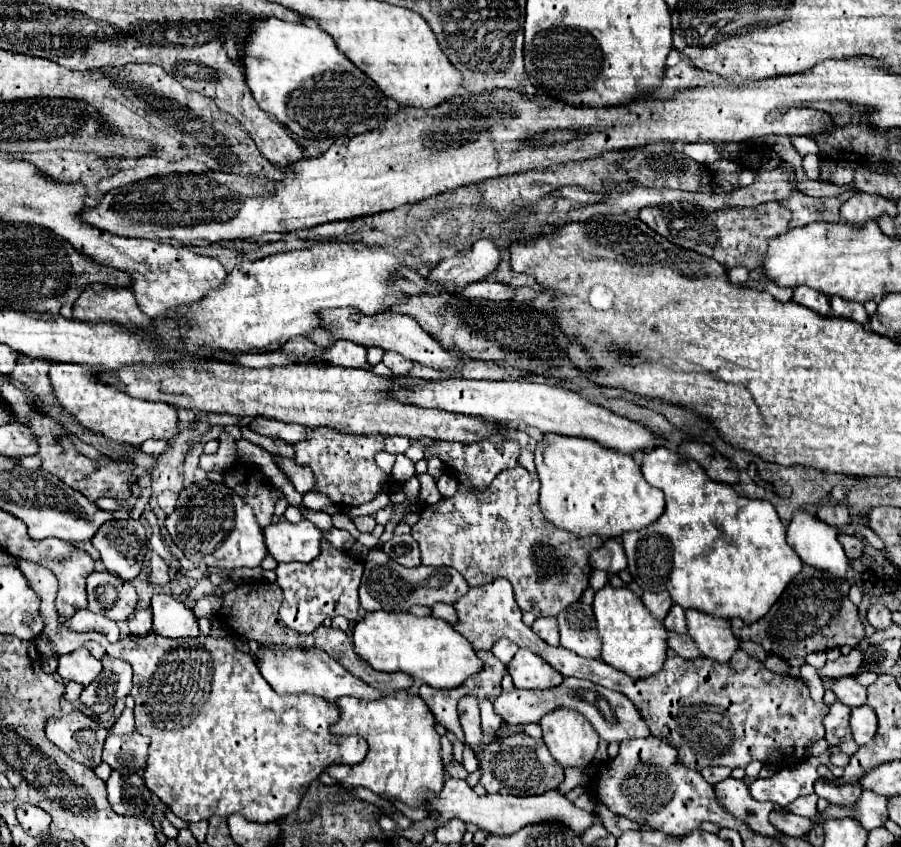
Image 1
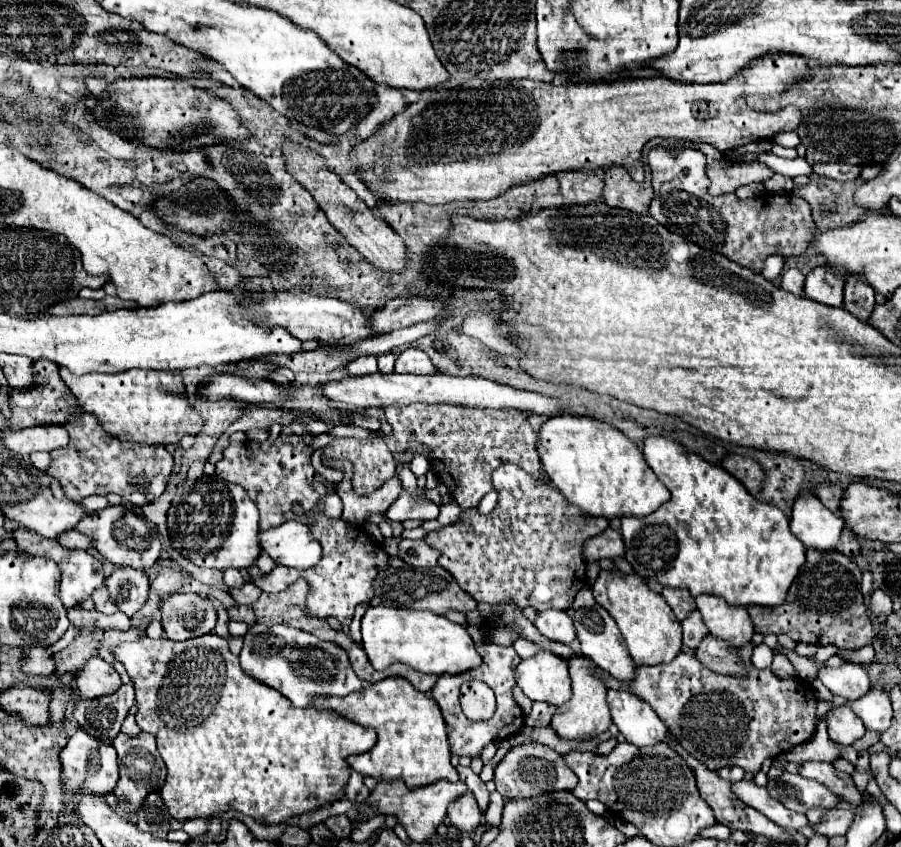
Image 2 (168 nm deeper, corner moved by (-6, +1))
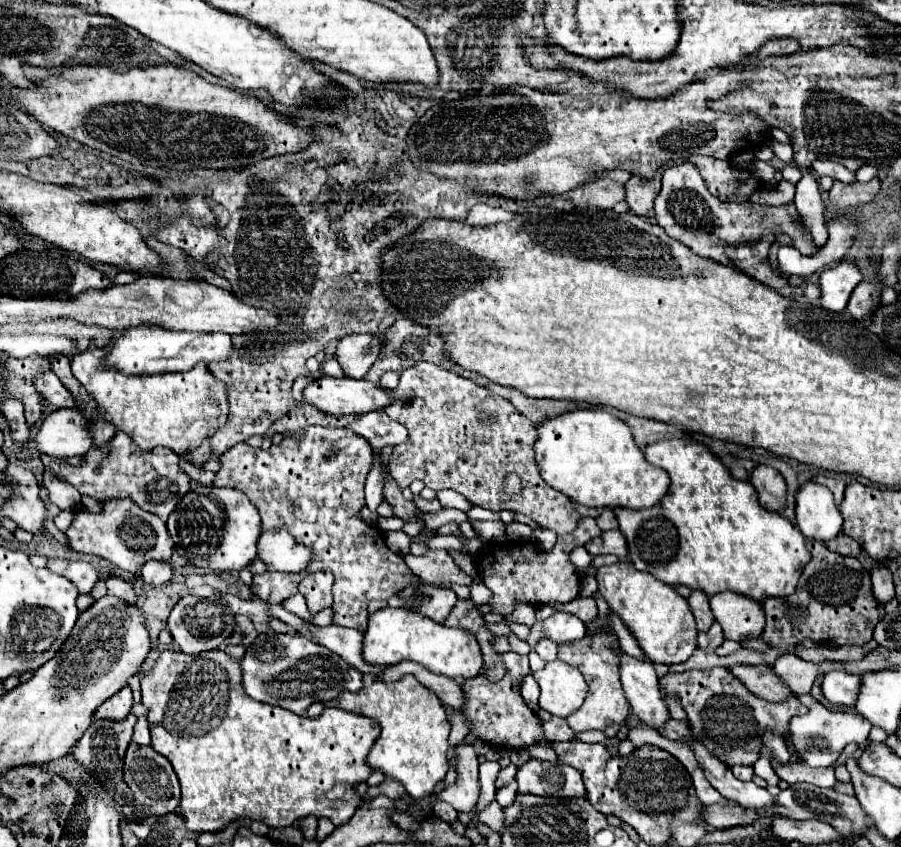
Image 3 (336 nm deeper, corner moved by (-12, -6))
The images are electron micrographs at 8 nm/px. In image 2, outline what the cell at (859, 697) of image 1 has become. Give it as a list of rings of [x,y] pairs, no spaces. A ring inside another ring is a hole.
[[[842,663],[840,667],[822,667],[818,679],[832,695],[840,695],[848,701],[854,701],[868,693],[870,677],[858,663]]]

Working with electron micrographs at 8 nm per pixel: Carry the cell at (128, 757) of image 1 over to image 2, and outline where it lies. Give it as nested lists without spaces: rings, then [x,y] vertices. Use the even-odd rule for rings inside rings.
[[[120,733],[114,741],[112,747],[118,753],[118,767],[120,767],[120,781],[114,791],[120,809],[128,813],[136,813],[136,809],[142,805],[142,801],[148,797],[150,791],[160,791],[164,781],[166,781],[166,765],[156,749],[156,739],[150,733],[140,733],[136,737]]]

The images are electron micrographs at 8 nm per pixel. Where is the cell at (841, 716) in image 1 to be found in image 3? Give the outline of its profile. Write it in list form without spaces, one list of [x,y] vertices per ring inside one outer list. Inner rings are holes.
[[[812,694],[802,696],[802,702],[808,706],[808,712],[804,716],[794,716],[790,720],[790,738],[796,746],[796,750],[802,754],[804,762],[810,766],[830,766],[838,760],[842,748],[850,742],[862,744],[868,738],[870,724],[860,714],[846,710],[846,712],[830,712],[826,710],[818,700],[812,698]]]

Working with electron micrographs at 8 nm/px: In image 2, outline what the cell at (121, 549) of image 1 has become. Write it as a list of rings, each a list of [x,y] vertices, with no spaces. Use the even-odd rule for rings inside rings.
[[[108,505],[106,509],[84,517],[76,525],[76,531],[90,537],[94,549],[116,567],[134,567],[148,571],[160,557],[160,539],[156,525],[152,525],[144,517],[142,509],[134,505]]]

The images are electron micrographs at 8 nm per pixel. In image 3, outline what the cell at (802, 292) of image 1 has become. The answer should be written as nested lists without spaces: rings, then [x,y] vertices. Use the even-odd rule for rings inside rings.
[[[840,262],[834,268],[826,268],[818,276],[818,286],[822,290],[820,304],[826,310],[842,312],[856,284],[860,284],[862,274],[852,262]]]

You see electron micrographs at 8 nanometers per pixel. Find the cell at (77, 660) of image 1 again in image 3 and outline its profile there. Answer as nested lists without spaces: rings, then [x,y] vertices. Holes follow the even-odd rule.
[[[124,686],[120,692],[110,696],[106,702],[98,706],[94,712],[94,718],[106,718],[106,720],[120,720],[124,718],[132,708],[132,690]]]

